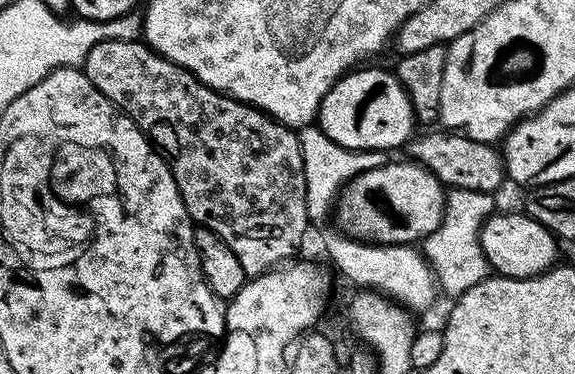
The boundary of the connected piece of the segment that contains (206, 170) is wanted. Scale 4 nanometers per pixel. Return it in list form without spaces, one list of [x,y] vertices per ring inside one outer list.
[[[104,39],[102,43],[95,45],[95,49],[91,49],[87,53],[83,70],[91,81],[91,85],[95,85],[95,89],[99,89],[99,93],[103,93],[103,97],[107,97],[107,101],[111,101],[118,107],[149,138],[150,143],[161,155],[162,161],[169,167],[171,177],[175,177],[175,185],[183,197],[189,218],[193,220],[194,224],[211,229],[211,233],[218,235],[229,246],[231,253],[235,253],[235,257],[239,257],[239,265],[243,265],[246,276],[262,275],[273,270],[274,267],[282,266],[286,261],[292,260],[296,256],[293,254],[296,253],[297,246],[304,241],[305,234],[308,233],[309,226],[311,226],[311,220],[307,213],[307,181],[303,173],[301,140],[294,128],[285,126],[284,123],[271,118],[270,115],[266,115],[265,112],[257,107],[252,107],[249,103],[240,103],[238,99],[233,99],[230,95],[223,95],[221,92],[203,85],[203,81],[196,79],[187,69],[175,65],[169,59],[164,59],[148,43],[137,39]]]

